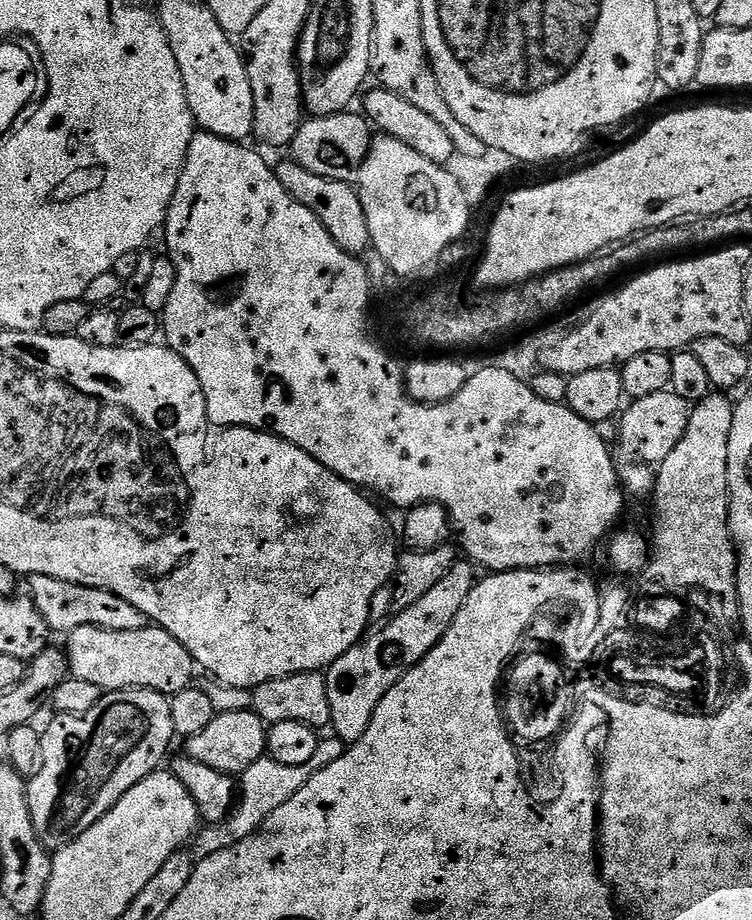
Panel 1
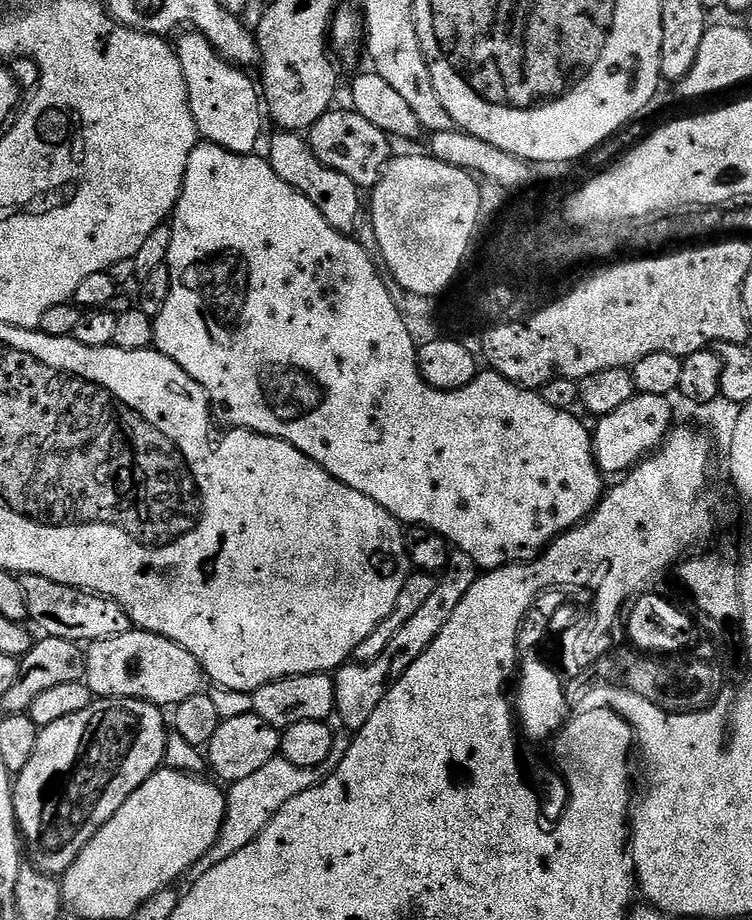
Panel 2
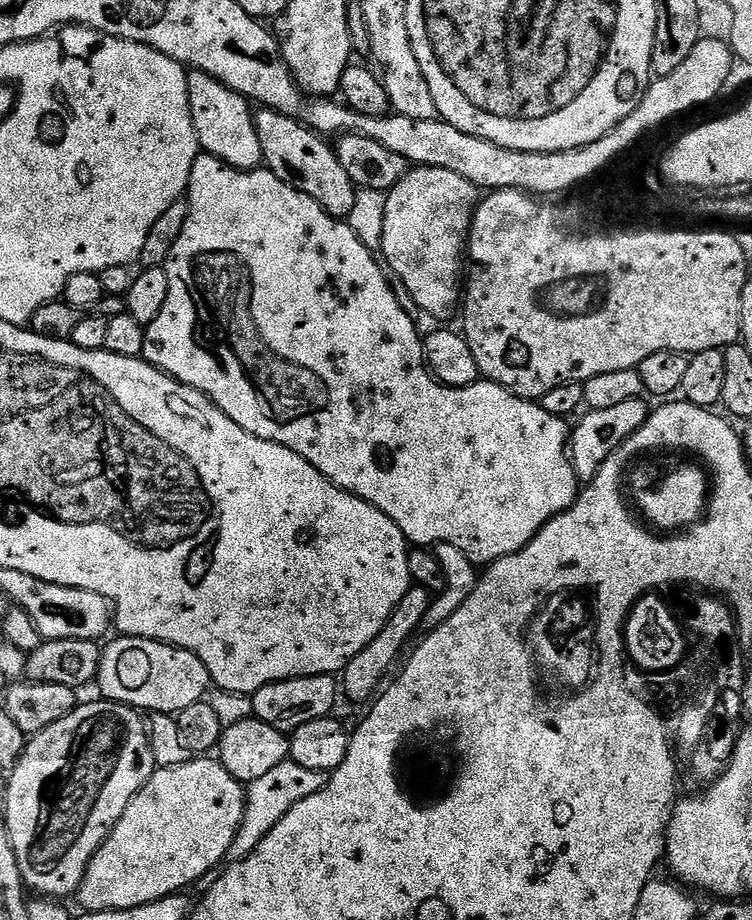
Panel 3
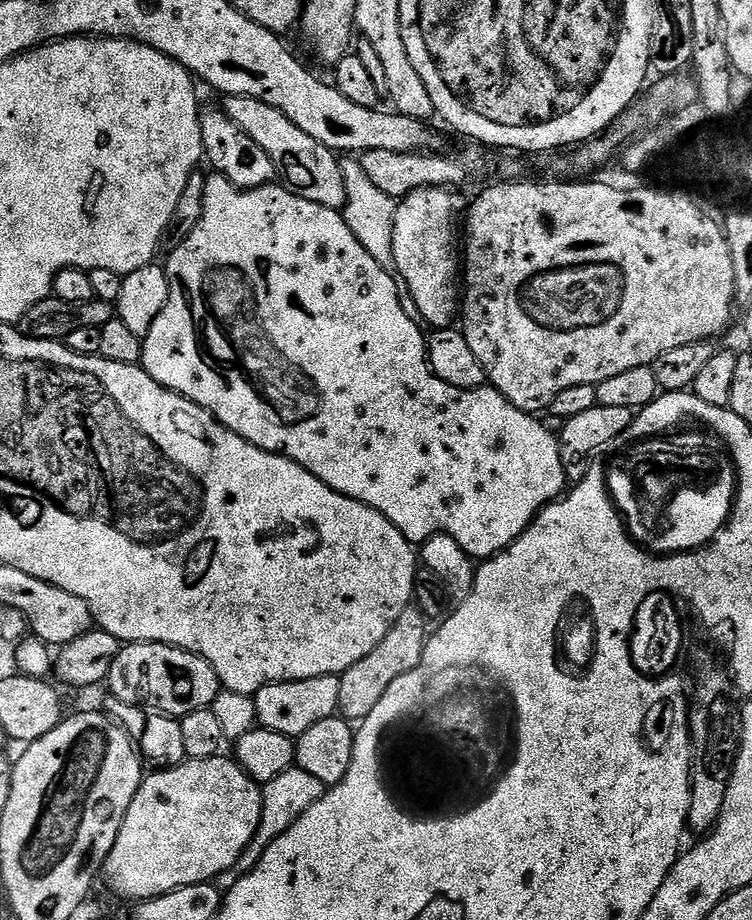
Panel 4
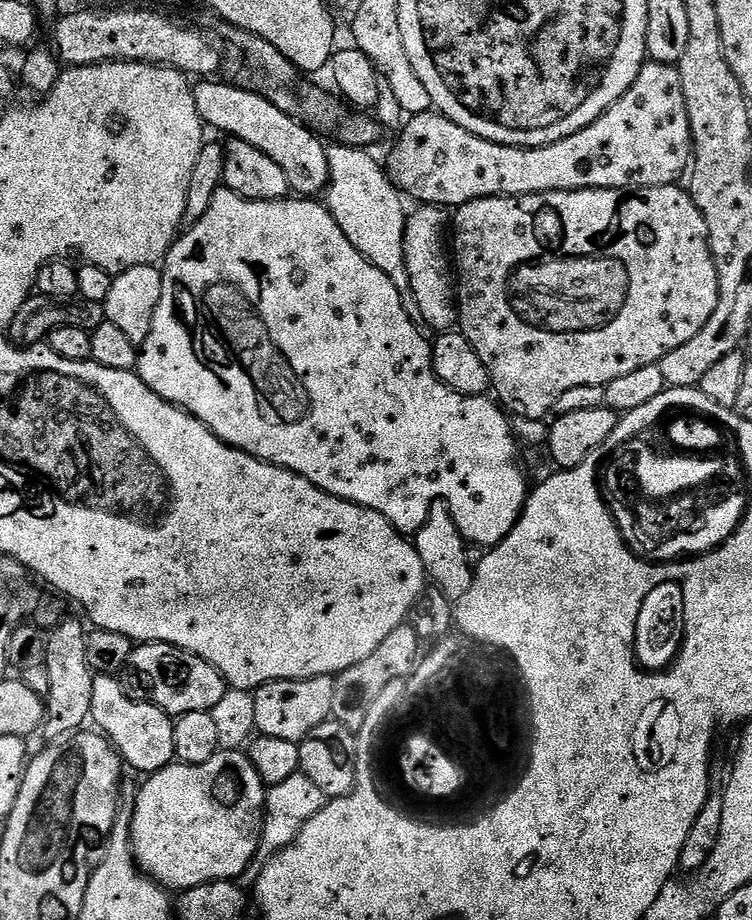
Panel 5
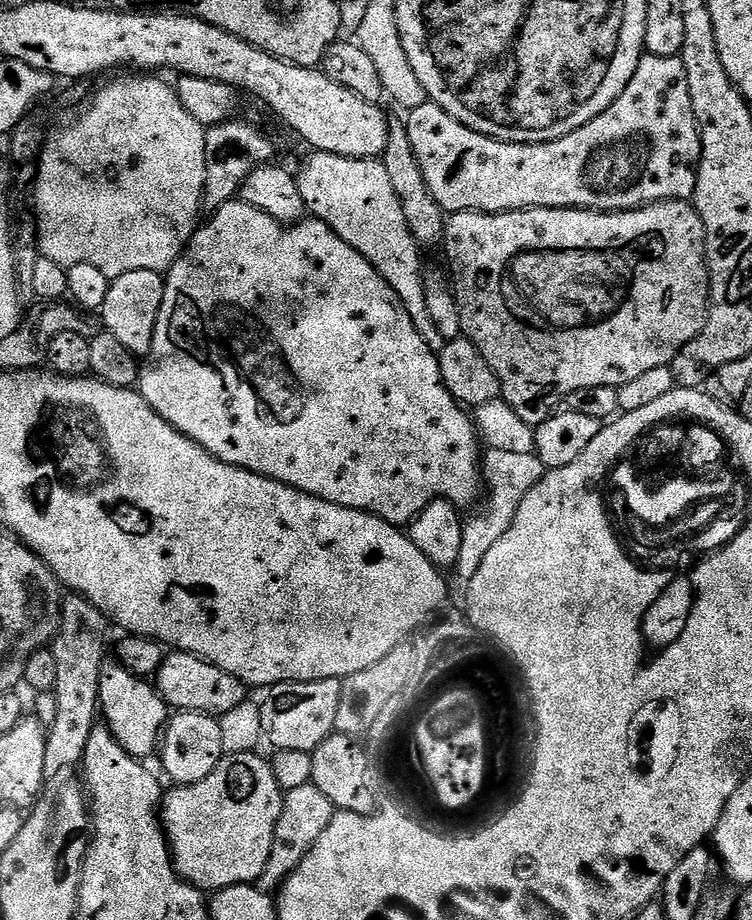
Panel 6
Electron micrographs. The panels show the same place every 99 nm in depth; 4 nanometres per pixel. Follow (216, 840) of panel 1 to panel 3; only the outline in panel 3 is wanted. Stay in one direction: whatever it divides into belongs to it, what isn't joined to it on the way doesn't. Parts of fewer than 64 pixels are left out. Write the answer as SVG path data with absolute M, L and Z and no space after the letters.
M289 758L274 766L274 770L269 770L263 778L258 778L258 782L247 785L242 826L234 842L230 842L230 850L226 850L224 864L237 864L247 858L258 842L262 842L262 838L266 838L266 834L270 834L270 830L274 830L274 826L286 818L286 814L290 814L293 806L302 802L302 798L310 798L310 794L318 794L318 790L325 788L328 778L329 773L306 770L306 766L298 766L298 762Z

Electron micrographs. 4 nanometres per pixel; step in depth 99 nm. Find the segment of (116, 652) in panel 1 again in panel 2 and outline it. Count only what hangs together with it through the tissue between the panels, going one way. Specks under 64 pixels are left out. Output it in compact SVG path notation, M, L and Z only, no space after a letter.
M130 630L114 638L93 640L87 645L86 655L86 683L96 698L129 696L161 706L175 706L186 702L186 698L201 695L206 684L204 670L194 654L153 632Z

